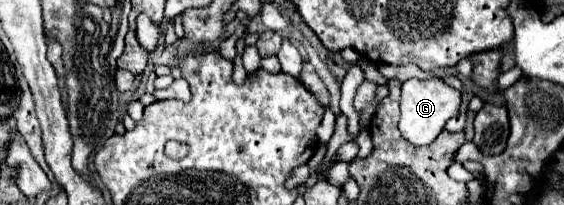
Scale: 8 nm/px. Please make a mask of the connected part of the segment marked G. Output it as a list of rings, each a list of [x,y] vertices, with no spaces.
[[[437,77],[427,79],[427,81],[409,79],[401,87],[399,131],[413,145],[431,145],[435,137],[441,133],[441,129],[445,127],[445,123],[459,113],[459,107],[461,107],[461,93],[445,85],[441,79]]]

